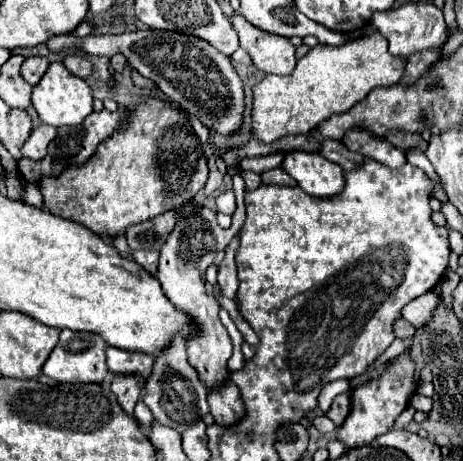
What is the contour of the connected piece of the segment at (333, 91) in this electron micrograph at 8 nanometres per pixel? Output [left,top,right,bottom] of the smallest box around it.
[253,34,407,142]

